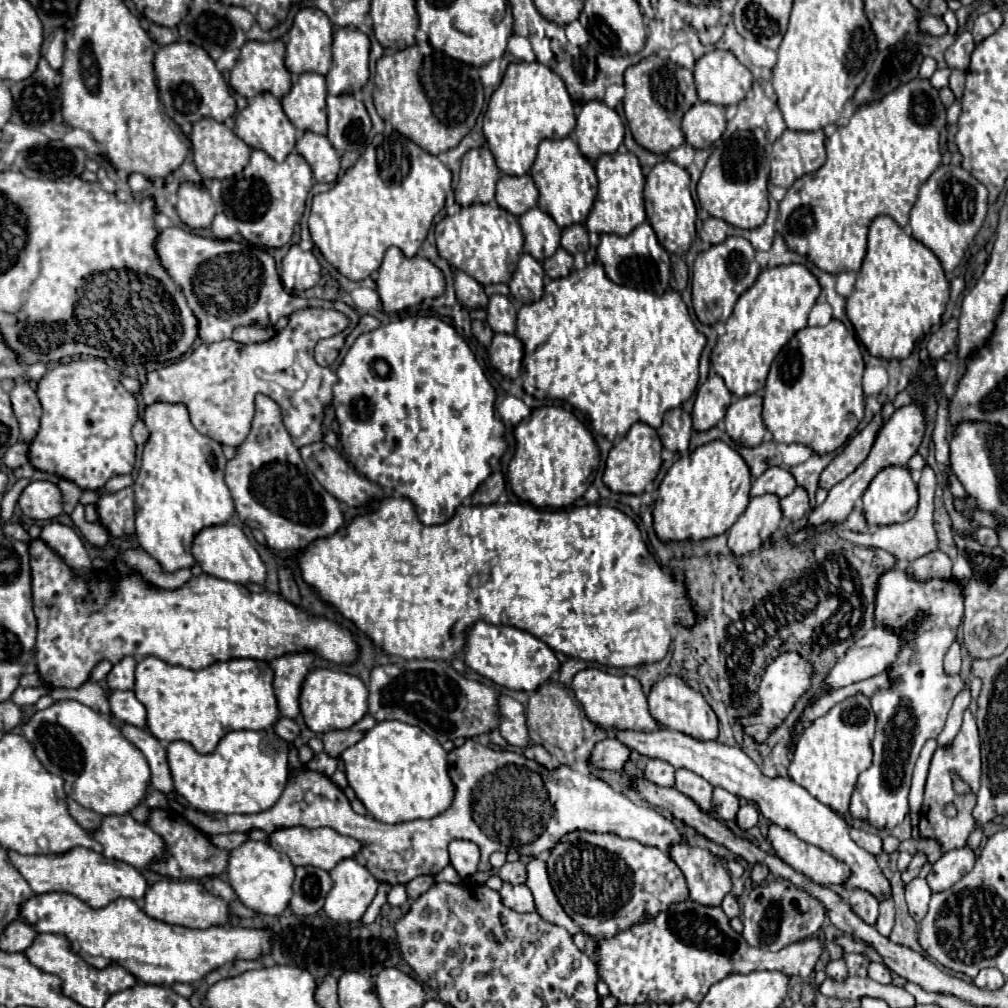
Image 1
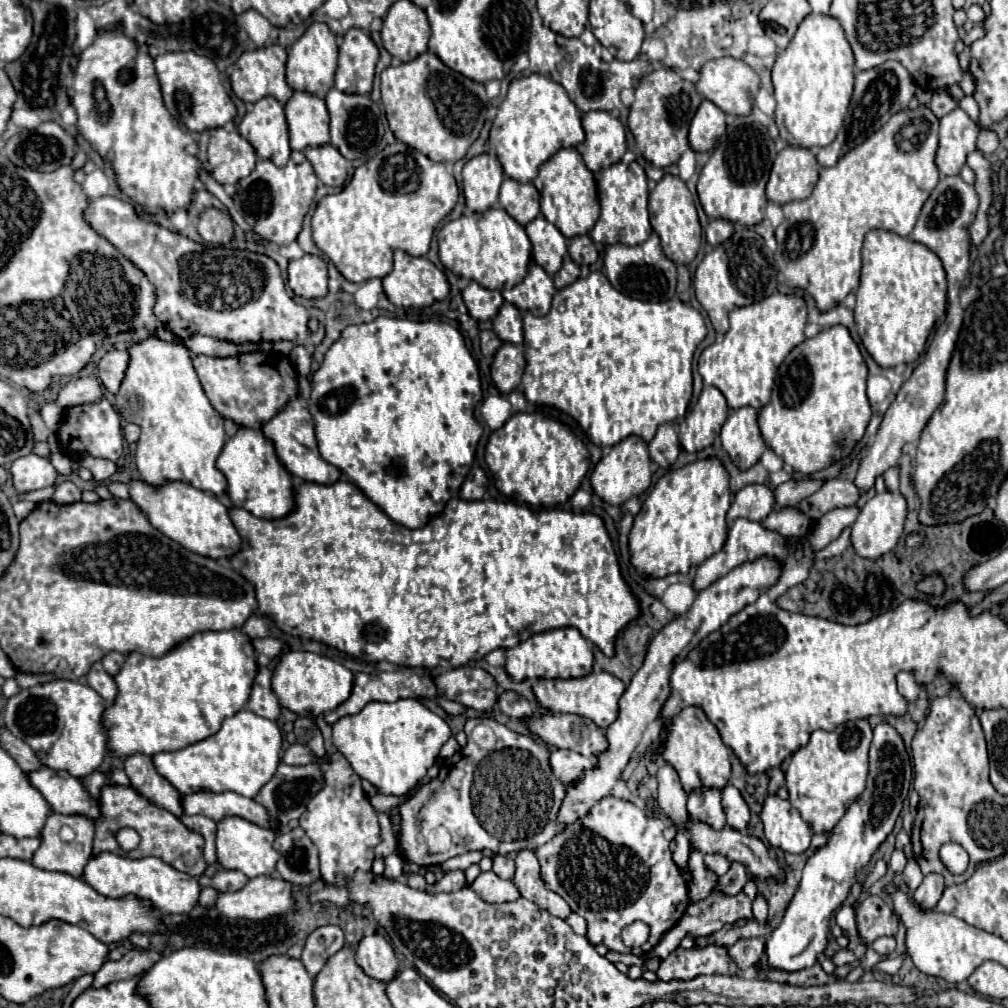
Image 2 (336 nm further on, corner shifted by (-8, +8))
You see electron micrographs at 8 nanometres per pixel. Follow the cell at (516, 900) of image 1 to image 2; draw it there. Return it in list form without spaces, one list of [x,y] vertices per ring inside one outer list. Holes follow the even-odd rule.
[[[481,872],[471,888],[475,888],[475,892],[487,902],[509,902],[521,896],[513,880],[503,880],[495,872]]]

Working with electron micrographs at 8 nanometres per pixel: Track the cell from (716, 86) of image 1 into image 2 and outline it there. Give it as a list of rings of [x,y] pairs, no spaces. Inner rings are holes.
[[[715,58],[705,62],[701,68],[701,78],[697,82],[697,92],[703,98],[717,104],[725,114],[737,114],[737,116],[747,116],[751,112],[757,90],[759,90],[757,72],[743,60],[735,58]]]

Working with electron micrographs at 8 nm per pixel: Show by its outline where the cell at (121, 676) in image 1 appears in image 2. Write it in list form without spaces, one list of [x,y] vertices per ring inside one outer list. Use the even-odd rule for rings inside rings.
[[[109,652],[109,654],[103,658],[103,668],[105,668],[111,676],[115,676],[115,674],[123,668],[123,664],[125,664],[125,656],[123,656],[121,652]]]

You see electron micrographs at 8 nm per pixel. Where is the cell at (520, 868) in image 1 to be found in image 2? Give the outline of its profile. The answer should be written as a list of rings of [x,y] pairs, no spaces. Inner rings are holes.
[[[495,856],[493,858],[493,872],[499,876],[499,878],[505,878],[505,880],[511,880],[515,876],[515,862],[509,858],[509,856]]]

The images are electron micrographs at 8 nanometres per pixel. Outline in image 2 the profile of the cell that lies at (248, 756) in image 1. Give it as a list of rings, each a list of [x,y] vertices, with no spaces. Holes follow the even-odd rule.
[[[241,710],[223,720],[217,734],[191,744],[177,752],[159,752],[153,756],[155,768],[179,788],[183,796],[195,792],[237,792],[255,798],[263,784],[275,774],[283,752],[283,736],[275,722],[257,716],[251,710]]]

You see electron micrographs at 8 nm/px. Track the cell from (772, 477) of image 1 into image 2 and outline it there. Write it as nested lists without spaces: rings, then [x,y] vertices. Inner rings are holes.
[[[749,484],[735,494],[733,504],[727,512],[727,522],[733,522],[735,518],[761,522],[775,508],[777,508],[777,502],[775,502],[773,488],[769,488],[767,484]]]

